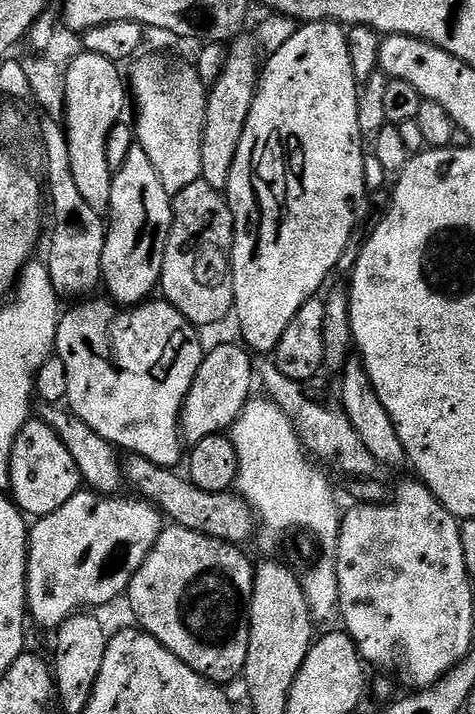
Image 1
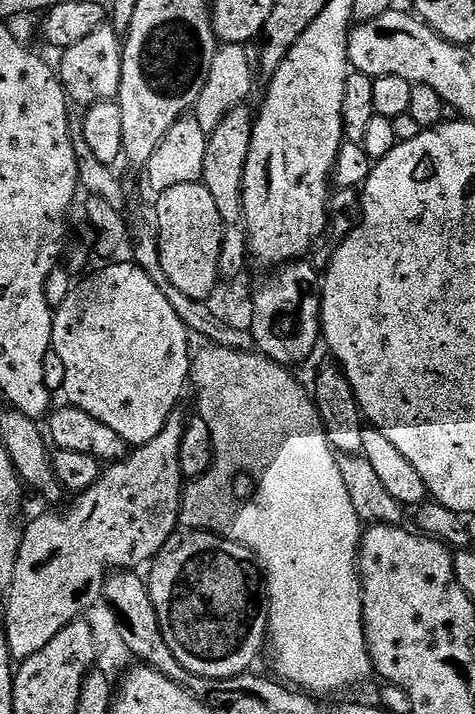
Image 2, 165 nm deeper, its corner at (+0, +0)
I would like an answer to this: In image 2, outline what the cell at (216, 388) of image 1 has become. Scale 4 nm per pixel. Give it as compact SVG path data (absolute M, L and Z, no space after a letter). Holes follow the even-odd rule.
M173 414L166 426L162 426L162 434L158 434L158 438L139 445L124 459L109 463L100 477L73 499L76 501L69 512L49 511L52 512L49 516L40 516L28 529L23 529L14 578L6 590L8 609L2 620L13 661L23 662L38 654L54 634L101 603L106 574L113 570L136 570L141 567L139 564L147 565L155 560L170 537L176 535L180 524L180 501L186 487L178 466L178 450L182 450L185 423L185 417Z

